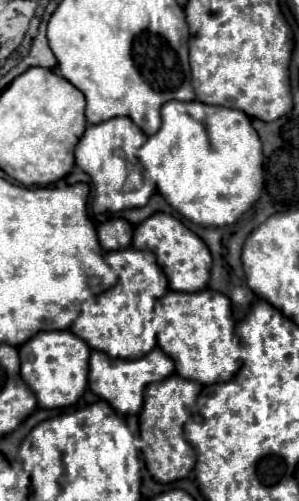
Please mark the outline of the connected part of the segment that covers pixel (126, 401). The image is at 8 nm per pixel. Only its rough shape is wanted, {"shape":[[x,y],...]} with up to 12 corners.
{"shape":[[154,347],[140,359],[92,351],[88,385],[124,415],[142,407],[144,387],[174,373]]}

